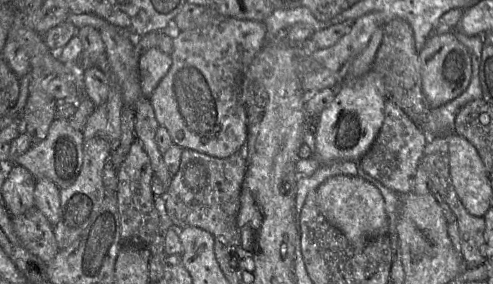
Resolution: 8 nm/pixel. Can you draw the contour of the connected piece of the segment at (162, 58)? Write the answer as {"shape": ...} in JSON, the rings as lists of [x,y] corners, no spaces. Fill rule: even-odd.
{"shape":[[[159,47],[148,49],[139,56],[138,71],[142,92],[149,98],[172,65],[170,55]]]}

